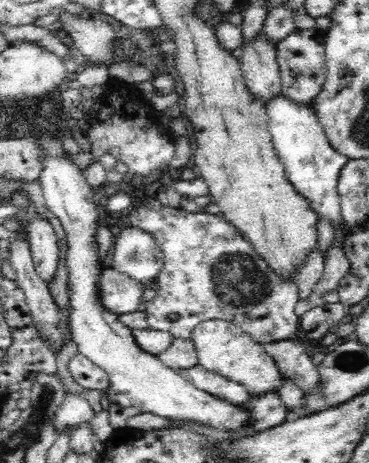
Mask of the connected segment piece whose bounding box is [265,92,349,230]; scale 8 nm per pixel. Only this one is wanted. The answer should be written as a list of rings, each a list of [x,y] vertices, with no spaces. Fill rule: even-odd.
[[[280,92],[265,104],[265,109],[269,133],[278,158],[286,169],[286,179],[308,201],[320,220],[327,220],[338,230],[344,224],[337,191],[338,179],[349,158],[330,146],[313,105],[298,105]]]

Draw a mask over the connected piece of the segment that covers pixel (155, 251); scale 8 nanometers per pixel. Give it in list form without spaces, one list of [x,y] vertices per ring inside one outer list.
[[[128,225],[122,228],[118,238],[114,239],[114,252],[112,252],[110,267],[130,276],[133,280],[144,284],[153,281],[162,270],[163,264],[163,253],[158,249],[154,236],[141,228]]]

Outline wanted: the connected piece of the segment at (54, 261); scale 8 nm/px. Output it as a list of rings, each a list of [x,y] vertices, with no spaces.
[[[31,212],[29,224],[30,249],[35,272],[47,284],[55,277],[59,258],[58,238],[48,218]]]

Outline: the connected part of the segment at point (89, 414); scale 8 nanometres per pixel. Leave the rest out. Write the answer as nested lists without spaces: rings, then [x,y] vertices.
[[[68,394],[54,414],[54,431],[56,436],[65,428],[77,429],[79,424],[89,422],[95,413],[90,402],[84,396]]]

